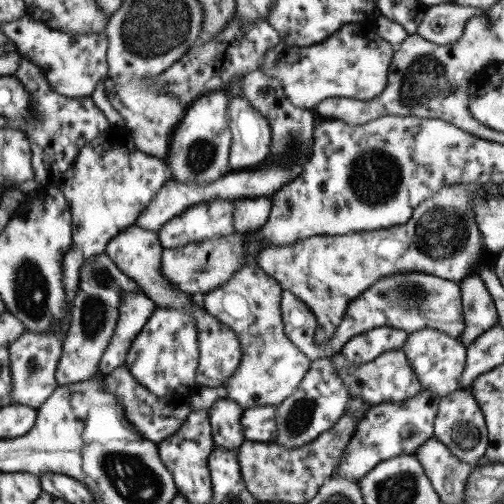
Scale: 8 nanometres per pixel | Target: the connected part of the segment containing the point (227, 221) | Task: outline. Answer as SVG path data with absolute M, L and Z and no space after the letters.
M214 198L214 200L191 206L184 210L182 214L178 214L178 216L174 216L172 219L167 224L164 224L164 227L158 233L163 249L183 248L204 239L228 236L228 234L234 233L234 199L218 200Z

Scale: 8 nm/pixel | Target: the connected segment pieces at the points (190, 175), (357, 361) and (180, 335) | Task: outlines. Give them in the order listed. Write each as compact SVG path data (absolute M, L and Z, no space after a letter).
M225 89L214 90L202 97L198 97L192 105L186 108L183 119L178 122L170 138L168 154L165 158L166 163L170 165L172 176L166 182L172 179L188 184L208 185L208 183L232 172L229 164L232 131L230 131L230 123L228 123L228 97L229 95Z
M384 326L366 330L358 336L352 336L340 354L350 366L361 366L372 362L382 353L402 349L408 335L405 330Z
M157 308L132 343L125 362L132 376L158 396L196 386L199 357L199 327L188 312Z

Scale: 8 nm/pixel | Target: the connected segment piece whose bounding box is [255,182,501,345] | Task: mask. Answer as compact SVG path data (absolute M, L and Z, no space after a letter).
M496 183L446 185L440 191L434 192L432 197L422 201L414 209L414 214L410 220L404 225L374 231L342 233L336 236L310 236L296 240L289 245L266 247L255 257L255 262L266 274L278 281L283 291L294 293L315 314L318 322L315 342L322 345L324 341L334 335L334 331L343 319L348 305L367 288L370 288L372 284L384 276L388 276L388 274L414 272L416 270L416 272L440 276L440 278L452 280L452 282L461 282L473 274L479 263L488 257L479 227L475 222L474 211L472 211L472 196L478 196L484 190L486 190L486 194L501 196L500 185Z

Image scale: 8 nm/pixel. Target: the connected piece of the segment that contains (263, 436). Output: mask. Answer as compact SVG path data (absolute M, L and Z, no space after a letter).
M258 405L246 409L240 420L246 441L254 443L274 442L278 435L276 405Z

